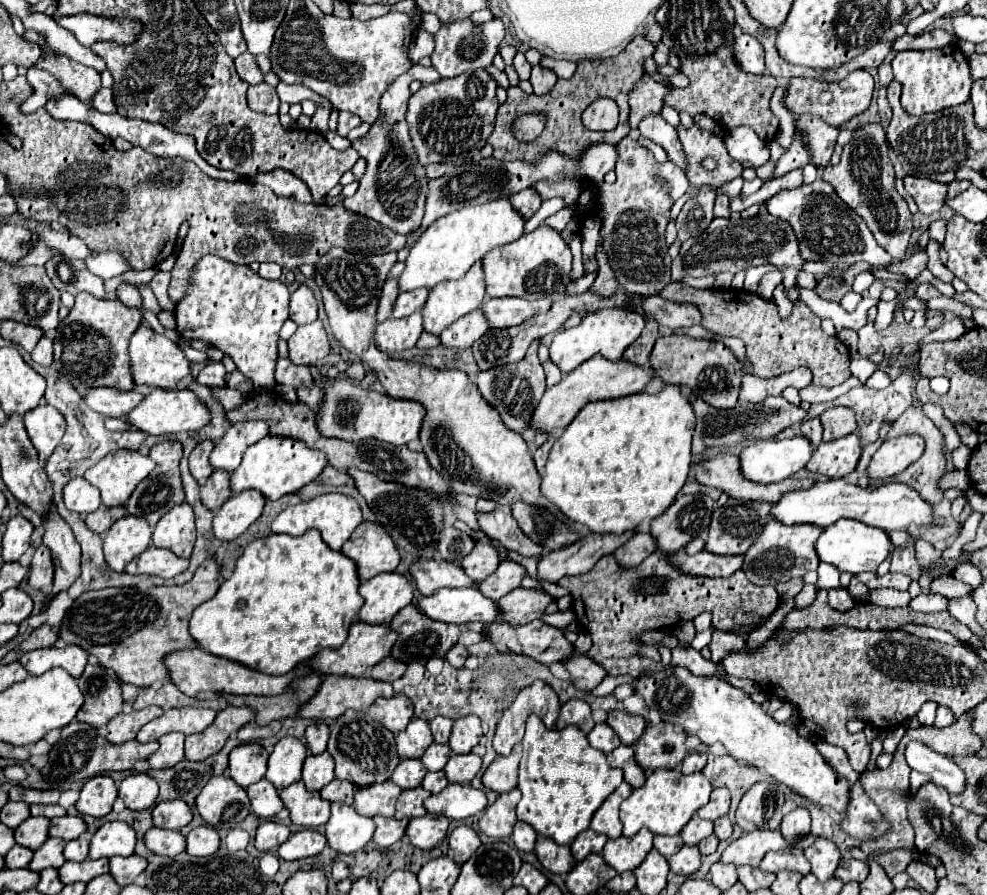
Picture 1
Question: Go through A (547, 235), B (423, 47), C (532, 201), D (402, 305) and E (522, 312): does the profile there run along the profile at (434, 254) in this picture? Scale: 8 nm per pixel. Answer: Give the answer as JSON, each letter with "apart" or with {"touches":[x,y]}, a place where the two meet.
{"A":{"touches":[502,244]},"B":"apart","C":{"touches":[516,208]},"D":{"touches":[415,288]},"E":"apart"}

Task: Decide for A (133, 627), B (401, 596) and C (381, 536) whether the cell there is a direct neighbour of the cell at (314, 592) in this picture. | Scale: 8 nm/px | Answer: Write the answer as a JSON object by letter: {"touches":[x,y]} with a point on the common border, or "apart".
{"A":{"touches":[192,613]},"B":{"touches":[362,598]},"C":{"touches":[354,562]}}

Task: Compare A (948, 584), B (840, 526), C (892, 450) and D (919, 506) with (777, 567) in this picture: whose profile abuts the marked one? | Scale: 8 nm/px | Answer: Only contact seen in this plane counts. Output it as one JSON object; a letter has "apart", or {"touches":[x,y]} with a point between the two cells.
{"A":"apart","B":{"touches":[816,543]},"C":"apart","D":{"touches":[796,523]}}

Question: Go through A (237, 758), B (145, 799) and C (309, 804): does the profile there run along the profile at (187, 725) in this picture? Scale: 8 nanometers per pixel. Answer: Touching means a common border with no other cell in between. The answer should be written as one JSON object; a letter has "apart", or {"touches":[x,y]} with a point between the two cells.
{"A":"apart","B":"apart","C":"apart"}

